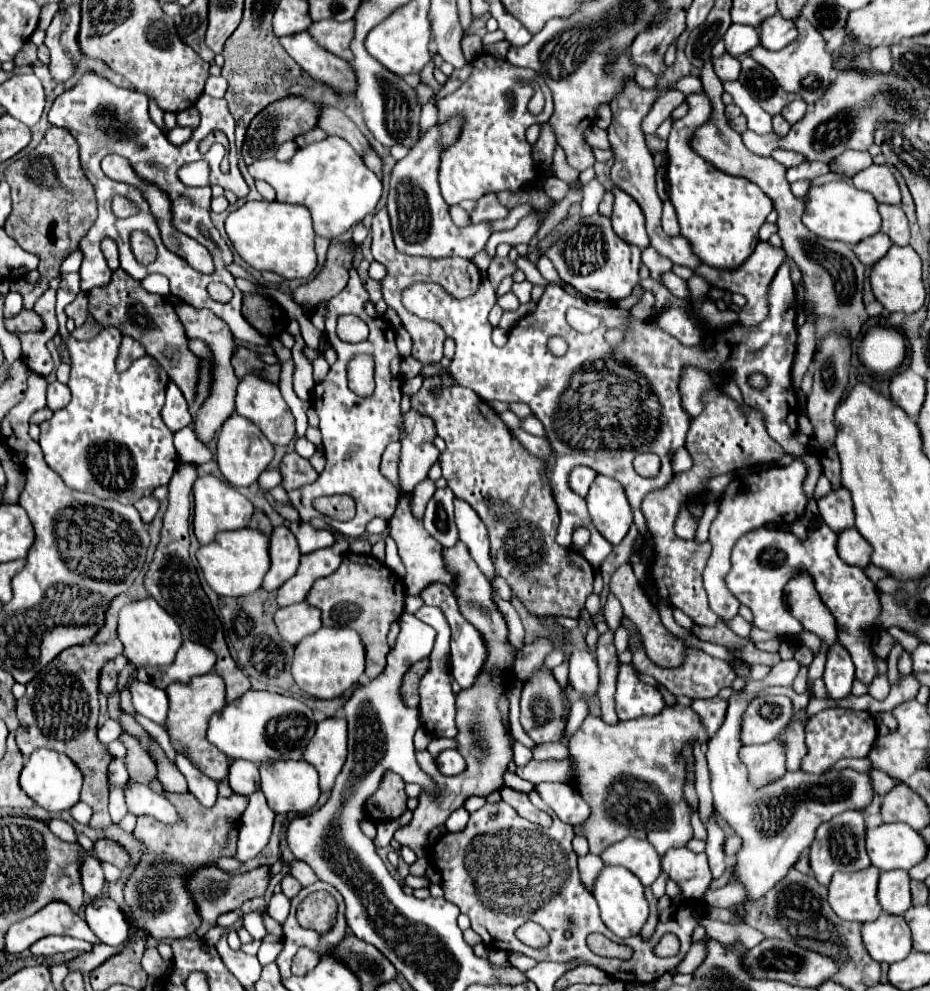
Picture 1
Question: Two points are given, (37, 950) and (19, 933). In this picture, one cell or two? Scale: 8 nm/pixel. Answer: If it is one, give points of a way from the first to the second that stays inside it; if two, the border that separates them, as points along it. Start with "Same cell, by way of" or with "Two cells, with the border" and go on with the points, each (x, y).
Two cells, with the border (28, 954), (29, 949), (38, 940), (40, 940), (40, 938), (51, 935), (69, 936), (72, 938), (77, 938), (89, 942), (91, 945)

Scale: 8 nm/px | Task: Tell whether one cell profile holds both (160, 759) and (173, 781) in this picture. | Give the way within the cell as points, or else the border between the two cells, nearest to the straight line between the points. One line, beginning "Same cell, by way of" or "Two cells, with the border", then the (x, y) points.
Same cell, by way of (167, 770)

